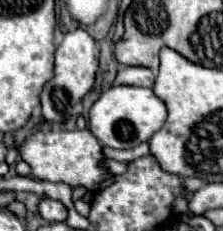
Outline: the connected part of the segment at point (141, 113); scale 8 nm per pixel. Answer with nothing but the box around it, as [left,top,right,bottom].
[89,86,167,148]

